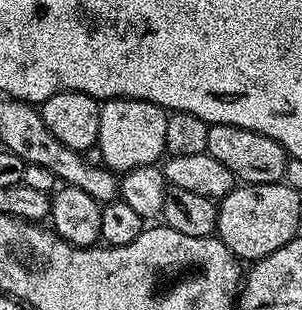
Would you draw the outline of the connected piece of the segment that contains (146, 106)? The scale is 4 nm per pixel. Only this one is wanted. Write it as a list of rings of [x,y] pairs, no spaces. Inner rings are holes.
[[[113,97],[110,101],[101,102],[101,106],[97,144],[103,155],[103,166],[121,175],[132,172],[136,167],[158,165],[163,160],[166,153],[164,134],[168,132],[167,110],[156,103],[127,97]]]

